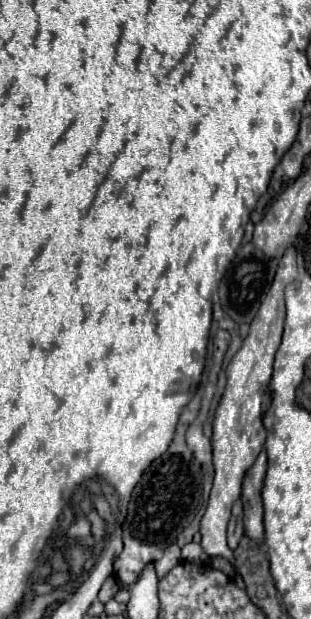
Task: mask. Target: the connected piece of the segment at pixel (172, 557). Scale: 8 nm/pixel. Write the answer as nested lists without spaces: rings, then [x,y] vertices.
[[[173,543],[171,547],[167,547],[167,551],[165,551],[165,555],[155,563],[155,573],[159,575],[159,579],[163,579],[175,565],[179,565],[181,563],[181,549]]]

